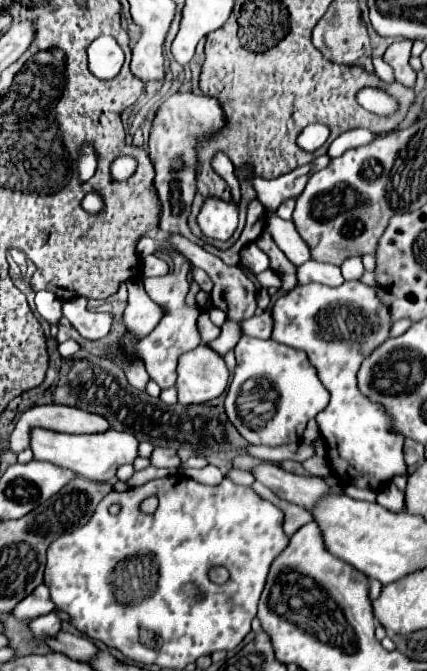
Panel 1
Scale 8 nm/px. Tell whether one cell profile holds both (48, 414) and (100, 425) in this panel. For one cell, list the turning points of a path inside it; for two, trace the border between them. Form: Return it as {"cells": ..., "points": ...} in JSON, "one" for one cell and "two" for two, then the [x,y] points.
{"cells":"one","points":[[73,420]]}

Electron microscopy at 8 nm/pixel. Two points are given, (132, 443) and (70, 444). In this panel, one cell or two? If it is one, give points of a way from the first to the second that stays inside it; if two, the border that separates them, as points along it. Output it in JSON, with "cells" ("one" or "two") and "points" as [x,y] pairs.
{"cells":"one","points":[[101,453]]}

